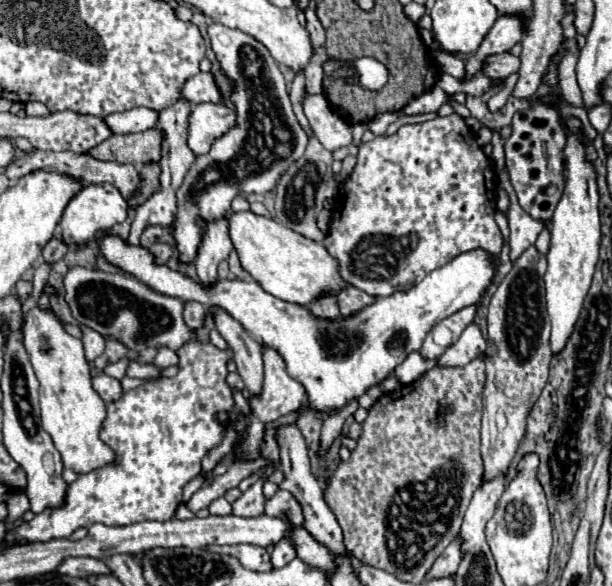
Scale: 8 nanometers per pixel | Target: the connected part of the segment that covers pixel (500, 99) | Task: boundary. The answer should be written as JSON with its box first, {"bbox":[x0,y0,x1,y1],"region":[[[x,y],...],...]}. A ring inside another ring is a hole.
{"bbox":[488,74,518,112],"region":[[[512,74],[512,76],[508,76],[508,78],[504,80],[502,88],[488,100],[488,108],[490,108],[490,112],[498,112],[498,110],[502,110],[502,108],[506,106],[508,98],[510,98],[510,94],[512,94],[512,90],[514,90],[516,80],[518,80],[518,74]]]}

